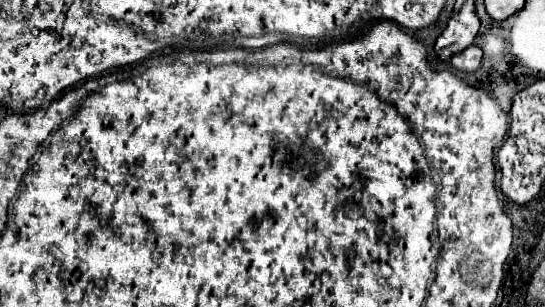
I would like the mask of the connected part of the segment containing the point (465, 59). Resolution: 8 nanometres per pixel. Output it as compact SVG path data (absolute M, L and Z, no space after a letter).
M467 46L465 50L457 52L457 56L453 54L453 68L461 70L461 72L475 72L481 66L481 54L483 50L479 46Z

